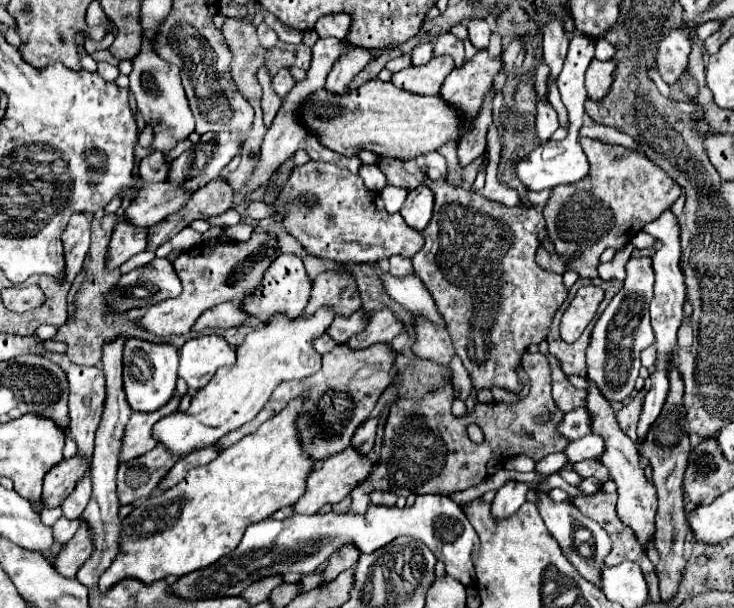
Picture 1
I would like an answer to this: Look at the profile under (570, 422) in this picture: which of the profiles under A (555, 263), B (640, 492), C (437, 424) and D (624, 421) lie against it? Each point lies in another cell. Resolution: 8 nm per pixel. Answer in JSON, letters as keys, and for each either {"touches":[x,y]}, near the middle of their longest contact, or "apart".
{"A":"apart","B":{"touches":[590,417]},"C":{"touches":[558,430]},"D":"apart"}

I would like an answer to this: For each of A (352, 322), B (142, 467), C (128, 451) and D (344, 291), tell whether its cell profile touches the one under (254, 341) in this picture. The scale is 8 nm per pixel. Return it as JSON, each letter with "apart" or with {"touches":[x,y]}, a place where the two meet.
{"A":{"touches":[329,325]},"B":{"touches":[168,450]},"C":{"touches":[157,421]},"D":{"touches":[319,309]}}

